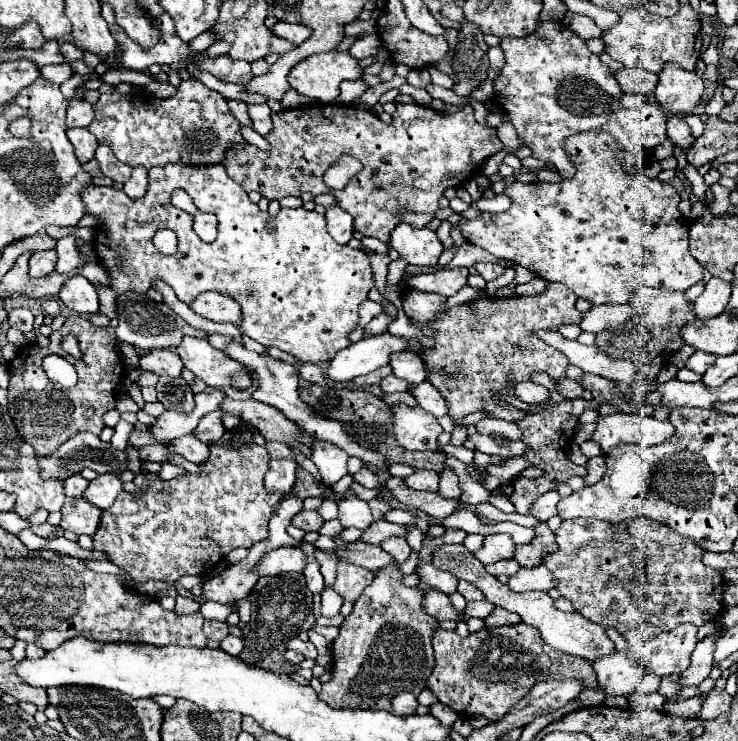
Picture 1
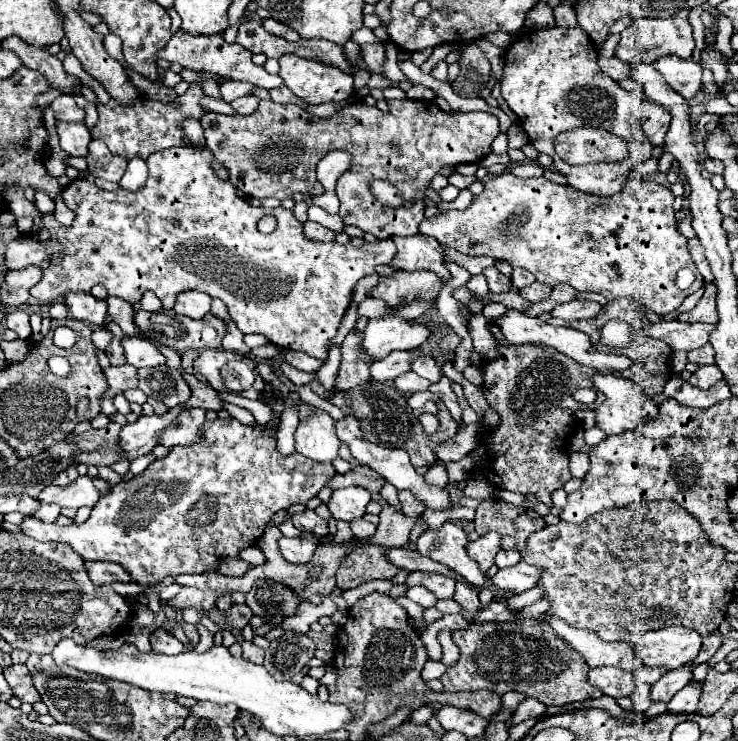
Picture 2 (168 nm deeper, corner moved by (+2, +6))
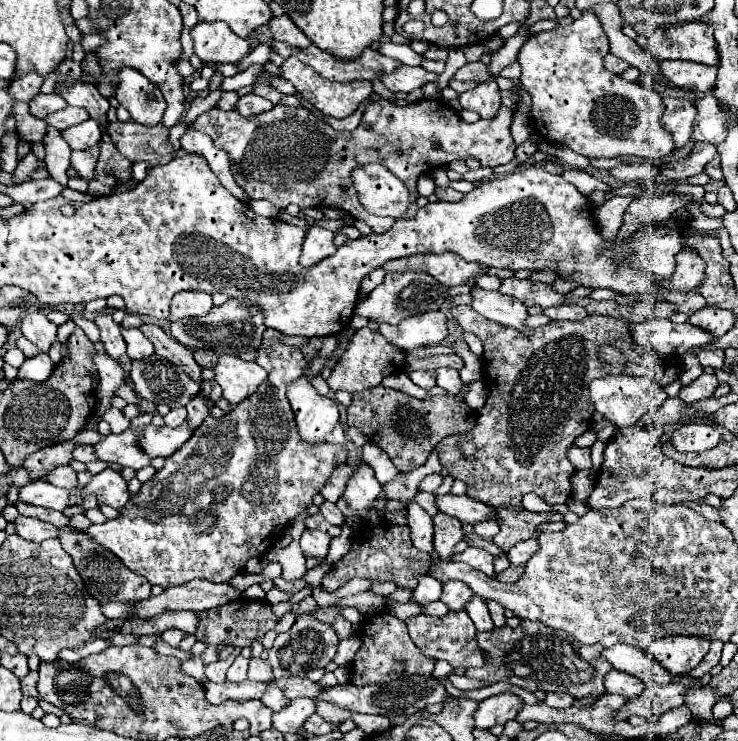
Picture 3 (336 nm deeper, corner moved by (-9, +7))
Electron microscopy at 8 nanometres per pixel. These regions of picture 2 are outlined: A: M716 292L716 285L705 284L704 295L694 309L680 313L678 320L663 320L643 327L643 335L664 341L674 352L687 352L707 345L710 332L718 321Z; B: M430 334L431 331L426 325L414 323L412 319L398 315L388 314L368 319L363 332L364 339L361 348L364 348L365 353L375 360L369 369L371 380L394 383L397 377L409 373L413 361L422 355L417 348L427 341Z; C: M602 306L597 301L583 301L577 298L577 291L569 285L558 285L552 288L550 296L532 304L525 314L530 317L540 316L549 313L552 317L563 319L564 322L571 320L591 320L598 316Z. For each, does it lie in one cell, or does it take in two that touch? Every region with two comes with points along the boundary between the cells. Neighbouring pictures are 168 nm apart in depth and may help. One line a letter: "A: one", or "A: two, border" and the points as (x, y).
A: two, border (678, 320), (683, 322), (706, 322), (710, 323), (713, 327)
B: two, border (416, 350), (395, 350), (375, 361)
C: two, border (576, 298), (558, 304), (551, 312)

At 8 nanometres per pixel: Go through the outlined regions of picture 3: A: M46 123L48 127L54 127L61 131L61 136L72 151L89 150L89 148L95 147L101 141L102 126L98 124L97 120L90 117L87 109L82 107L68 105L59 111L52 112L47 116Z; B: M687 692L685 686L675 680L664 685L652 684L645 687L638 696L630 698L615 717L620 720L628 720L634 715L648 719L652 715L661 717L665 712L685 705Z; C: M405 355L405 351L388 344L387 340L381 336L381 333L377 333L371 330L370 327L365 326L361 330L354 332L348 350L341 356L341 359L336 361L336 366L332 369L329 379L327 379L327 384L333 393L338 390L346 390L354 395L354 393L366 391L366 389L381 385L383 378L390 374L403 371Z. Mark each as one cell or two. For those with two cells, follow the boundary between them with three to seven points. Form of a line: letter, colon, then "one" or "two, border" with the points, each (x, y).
A: two, border (90, 117), (65, 127), (61, 131)
B: one
C: one

